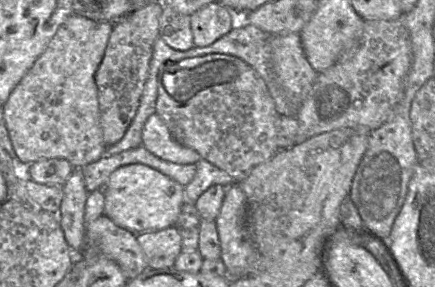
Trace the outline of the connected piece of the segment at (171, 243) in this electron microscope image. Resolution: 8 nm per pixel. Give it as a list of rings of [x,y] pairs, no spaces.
[[[173,226],[158,231],[136,234],[148,264],[152,269],[171,268],[182,250],[181,236]]]

